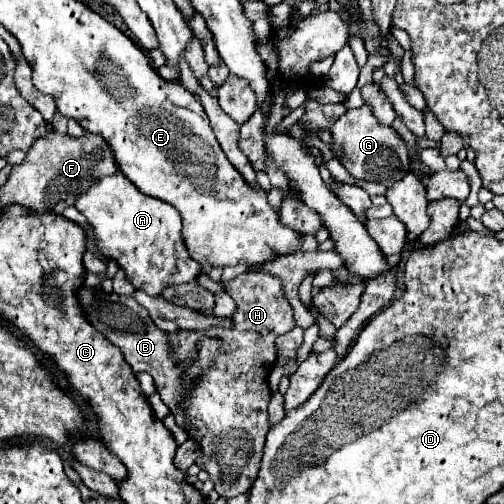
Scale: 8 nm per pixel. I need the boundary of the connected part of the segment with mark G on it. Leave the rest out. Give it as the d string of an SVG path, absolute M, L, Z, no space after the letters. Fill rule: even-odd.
M361 106L353 112L345 112L343 118L339 118L331 126L331 152L333 158L339 160L347 172L355 180L367 180L367 182L379 182L385 186L391 186L399 182L409 172L409 154L403 138L395 130L387 130L375 122L375 116L367 106Z

